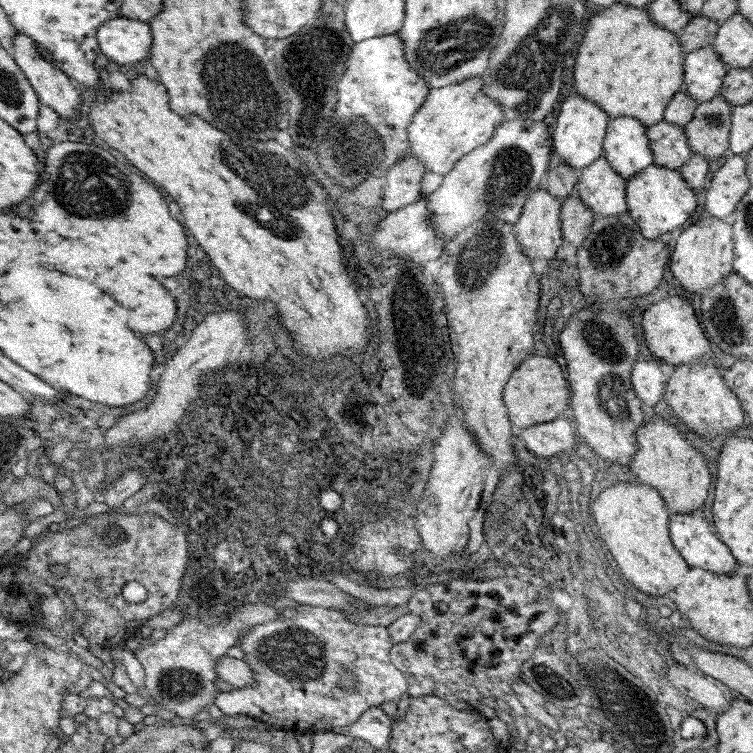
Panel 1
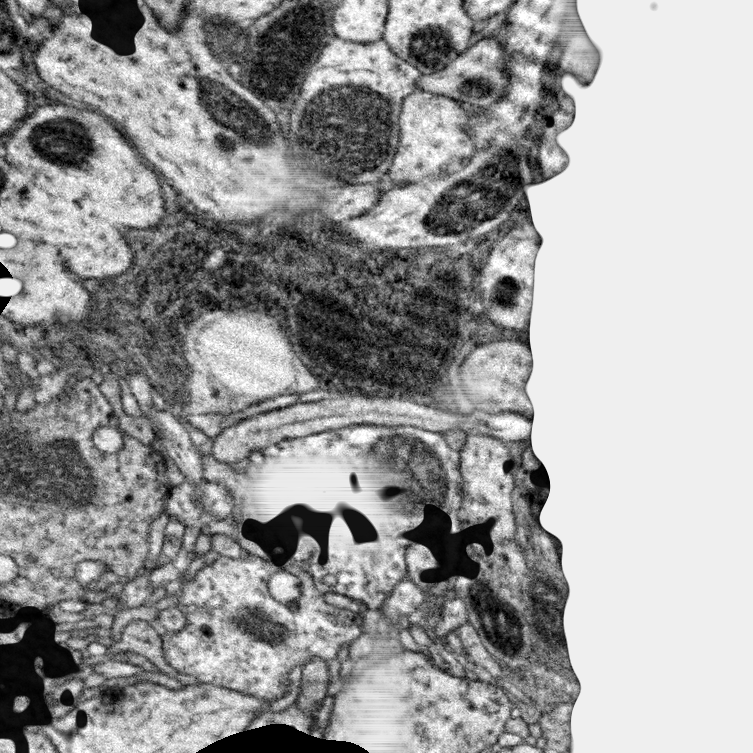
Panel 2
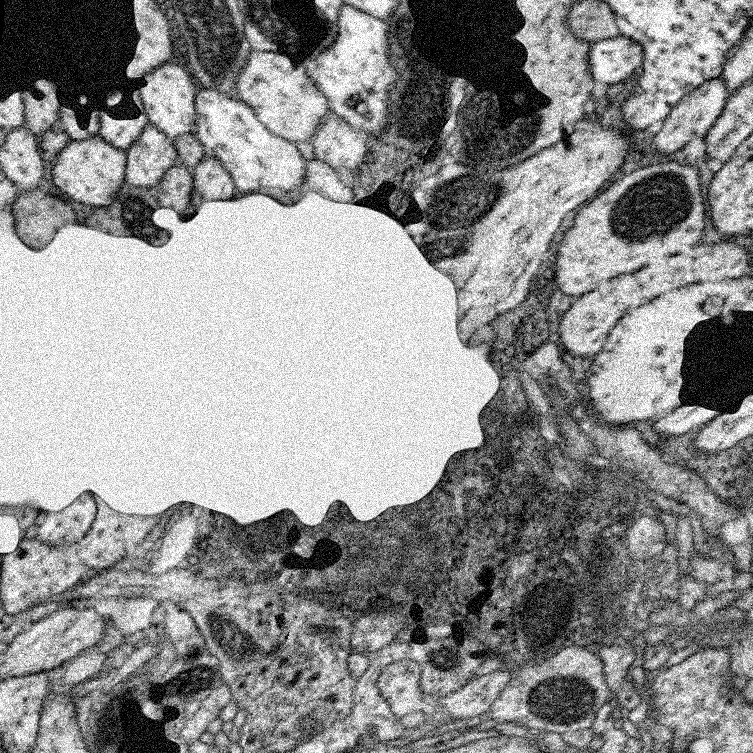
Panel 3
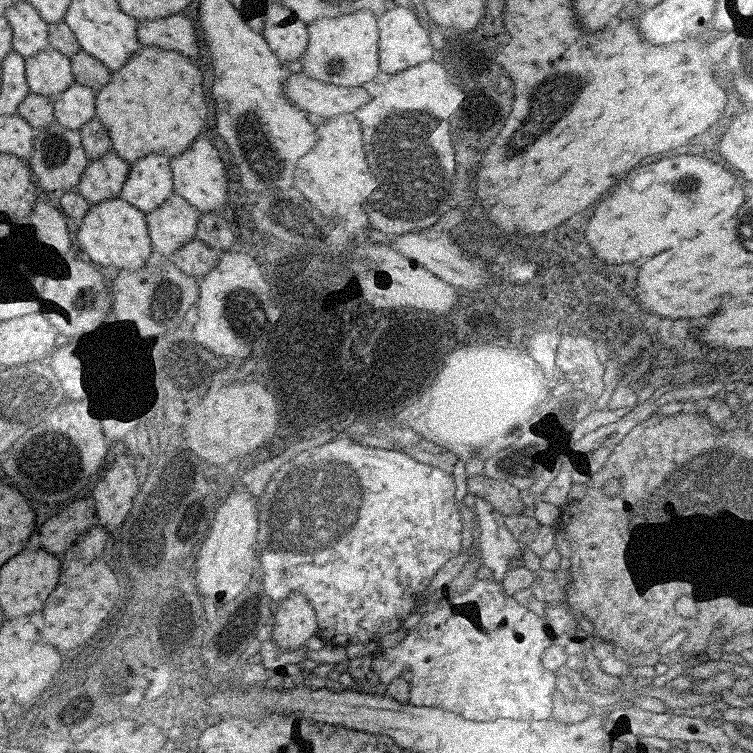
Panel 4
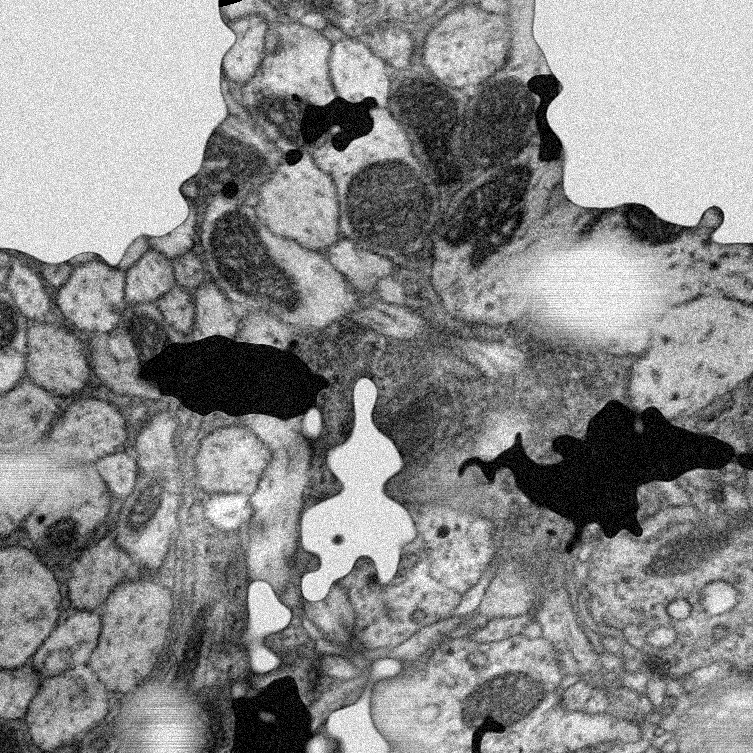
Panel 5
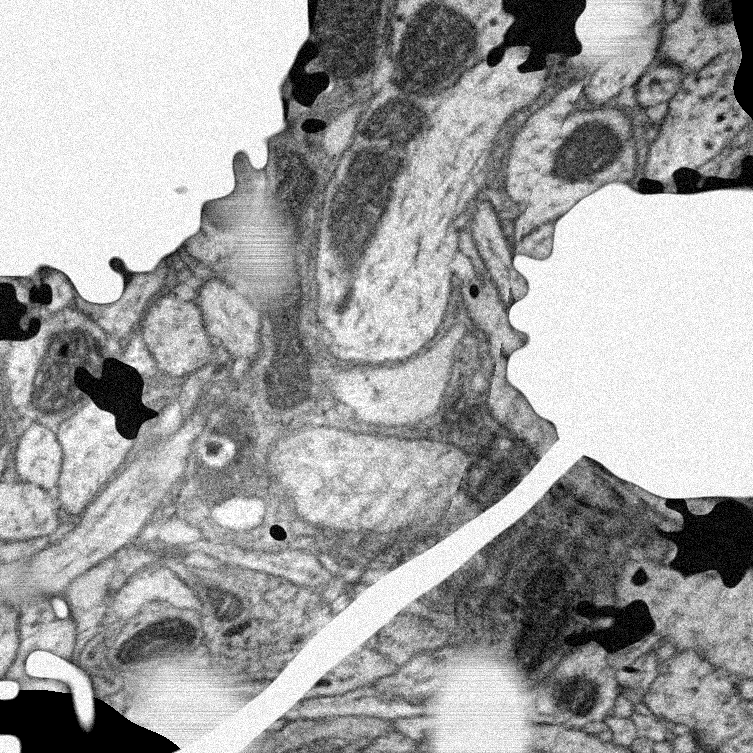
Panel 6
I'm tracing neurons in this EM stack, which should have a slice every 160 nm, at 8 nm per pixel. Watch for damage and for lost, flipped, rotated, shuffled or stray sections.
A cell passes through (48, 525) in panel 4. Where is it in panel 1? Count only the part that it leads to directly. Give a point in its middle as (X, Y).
(664, 461)

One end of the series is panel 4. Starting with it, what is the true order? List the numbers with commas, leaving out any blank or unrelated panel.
4, 2, 5, 1, 3, 6

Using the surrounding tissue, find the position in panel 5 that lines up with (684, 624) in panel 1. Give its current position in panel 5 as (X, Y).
(101, 705)

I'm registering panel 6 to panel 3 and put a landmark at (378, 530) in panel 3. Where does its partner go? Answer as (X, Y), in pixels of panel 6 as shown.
(359, 455)

